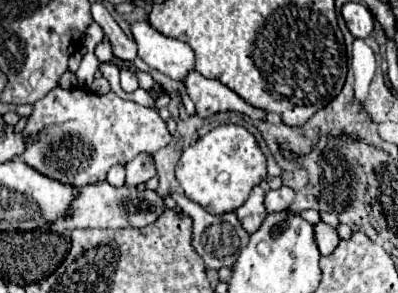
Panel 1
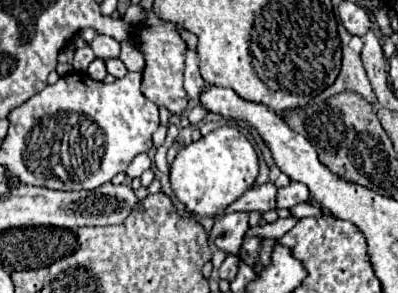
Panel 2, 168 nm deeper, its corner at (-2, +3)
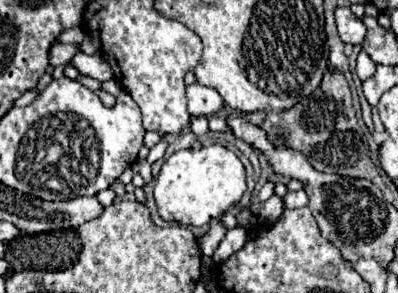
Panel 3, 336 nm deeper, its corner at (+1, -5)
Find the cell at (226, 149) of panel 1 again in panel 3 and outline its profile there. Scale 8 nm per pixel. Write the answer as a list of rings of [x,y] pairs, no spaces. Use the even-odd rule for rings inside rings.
[[[213,144],[205,146],[201,150],[179,150],[173,156],[169,156],[155,180],[155,204],[157,212],[167,222],[179,222],[185,226],[205,226],[211,218],[219,218],[229,206],[237,204],[245,192],[245,168],[241,160],[235,156],[235,152]]]

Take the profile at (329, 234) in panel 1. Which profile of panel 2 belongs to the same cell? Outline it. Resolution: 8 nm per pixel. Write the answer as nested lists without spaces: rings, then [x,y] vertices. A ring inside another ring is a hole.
[[[290,216],[290,218],[284,218],[284,220],[278,220],[274,224],[264,224],[264,226],[254,226],[254,228],[248,228],[246,236],[260,236],[260,238],[280,238],[284,236],[288,230],[292,230],[296,226],[296,218]]]

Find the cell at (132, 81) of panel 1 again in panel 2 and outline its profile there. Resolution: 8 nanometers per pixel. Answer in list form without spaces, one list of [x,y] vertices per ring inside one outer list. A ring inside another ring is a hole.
[[[106,60],[106,70],[108,70],[108,74],[112,74],[114,78],[120,78],[120,76],[126,76],[126,74],[128,74],[126,66],[122,64],[122,60]]]

